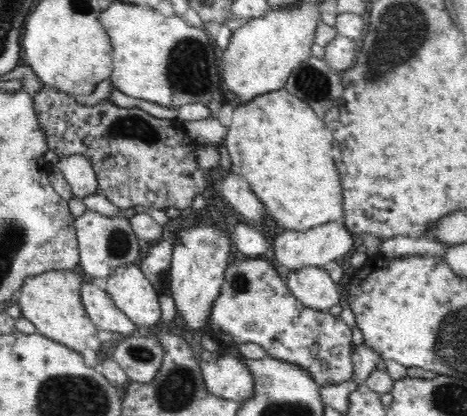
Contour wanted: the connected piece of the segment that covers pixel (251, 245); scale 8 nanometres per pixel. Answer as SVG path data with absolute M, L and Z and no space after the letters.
M233 222L231 240L237 246L237 250L246 258L263 258L267 254L267 248L272 246L269 238L265 237L260 228Z

